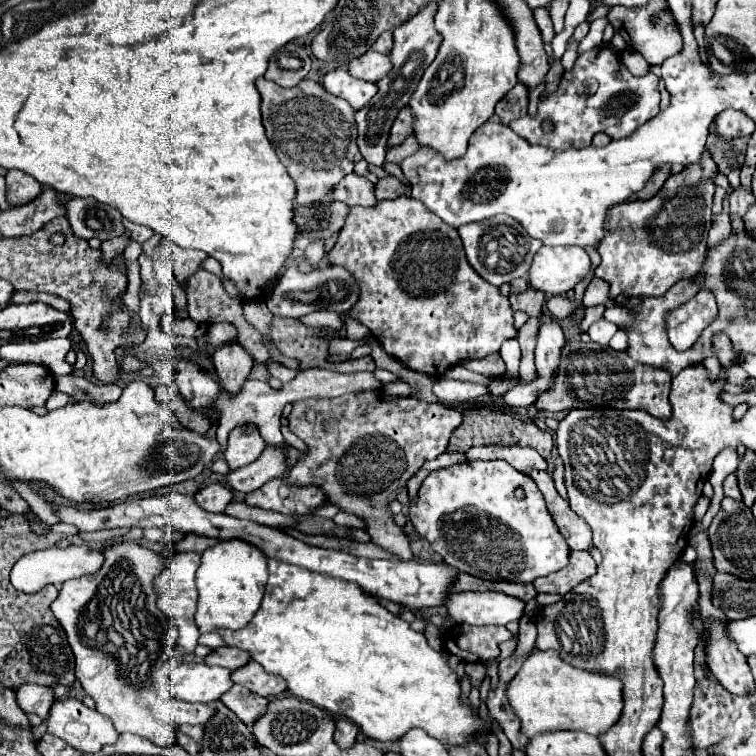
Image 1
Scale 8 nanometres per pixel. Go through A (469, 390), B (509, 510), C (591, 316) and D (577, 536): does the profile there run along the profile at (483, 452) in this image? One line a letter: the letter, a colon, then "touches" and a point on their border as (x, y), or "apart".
A: apart
B: touches (500, 459)
C: apart
D: touches (538, 470)

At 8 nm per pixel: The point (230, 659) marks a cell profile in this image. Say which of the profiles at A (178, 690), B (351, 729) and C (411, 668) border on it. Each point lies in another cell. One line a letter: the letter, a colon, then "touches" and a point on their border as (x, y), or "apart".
A: touches (216, 665)
B: apart
C: touches (241, 649)

